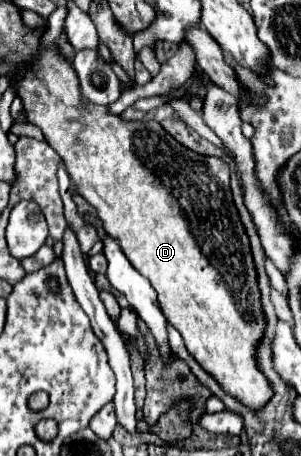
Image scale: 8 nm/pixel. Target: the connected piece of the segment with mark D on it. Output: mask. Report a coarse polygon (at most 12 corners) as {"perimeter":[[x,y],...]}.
{"perimeter":[[56,48],[18,94],[224,392],[274,396],[230,166],[82,104]]}

